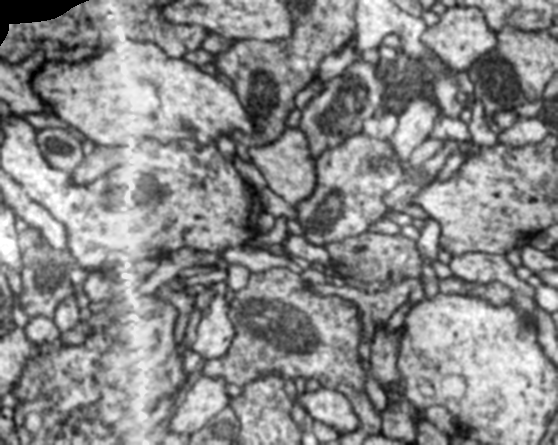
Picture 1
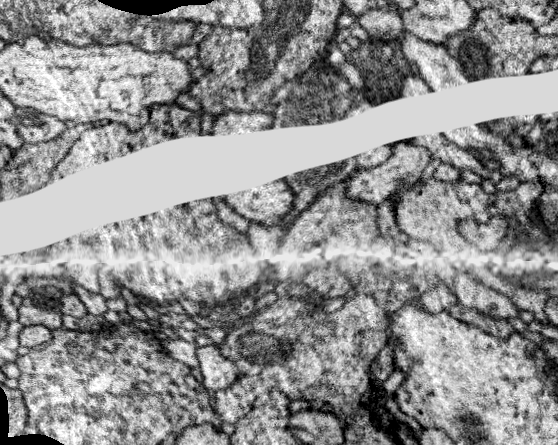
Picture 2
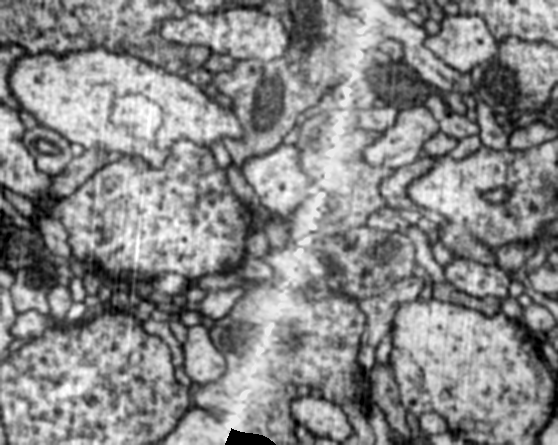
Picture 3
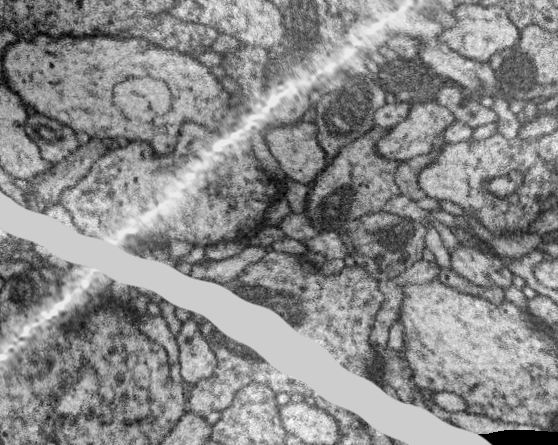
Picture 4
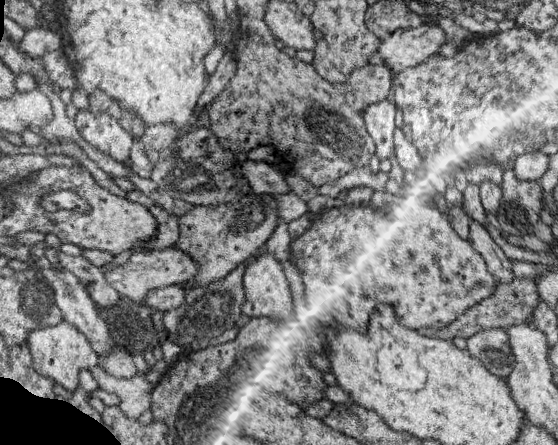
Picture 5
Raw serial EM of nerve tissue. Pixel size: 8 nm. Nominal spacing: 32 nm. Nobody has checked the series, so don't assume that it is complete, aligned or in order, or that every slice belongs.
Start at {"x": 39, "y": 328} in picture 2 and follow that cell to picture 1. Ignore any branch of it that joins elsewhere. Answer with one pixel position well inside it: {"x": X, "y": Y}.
{"x": 40, "y": 330}

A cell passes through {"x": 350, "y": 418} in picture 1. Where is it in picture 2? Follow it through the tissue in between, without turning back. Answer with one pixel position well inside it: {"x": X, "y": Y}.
{"x": 323, "y": 429}

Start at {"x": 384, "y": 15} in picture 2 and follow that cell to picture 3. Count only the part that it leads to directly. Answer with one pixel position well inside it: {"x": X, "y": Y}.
{"x": 395, "y": 50}

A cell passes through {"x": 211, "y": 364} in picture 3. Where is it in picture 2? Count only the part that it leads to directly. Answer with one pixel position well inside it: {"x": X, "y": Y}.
{"x": 219, "y": 372}

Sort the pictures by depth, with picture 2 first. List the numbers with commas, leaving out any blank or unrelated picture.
2, 5, 4, 3, 1

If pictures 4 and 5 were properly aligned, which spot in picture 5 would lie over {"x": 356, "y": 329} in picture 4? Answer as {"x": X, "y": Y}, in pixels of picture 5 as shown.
{"x": 246, "y": 81}

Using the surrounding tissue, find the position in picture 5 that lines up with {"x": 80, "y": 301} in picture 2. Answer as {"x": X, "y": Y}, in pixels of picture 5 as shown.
{"x": 484, "y": 205}

